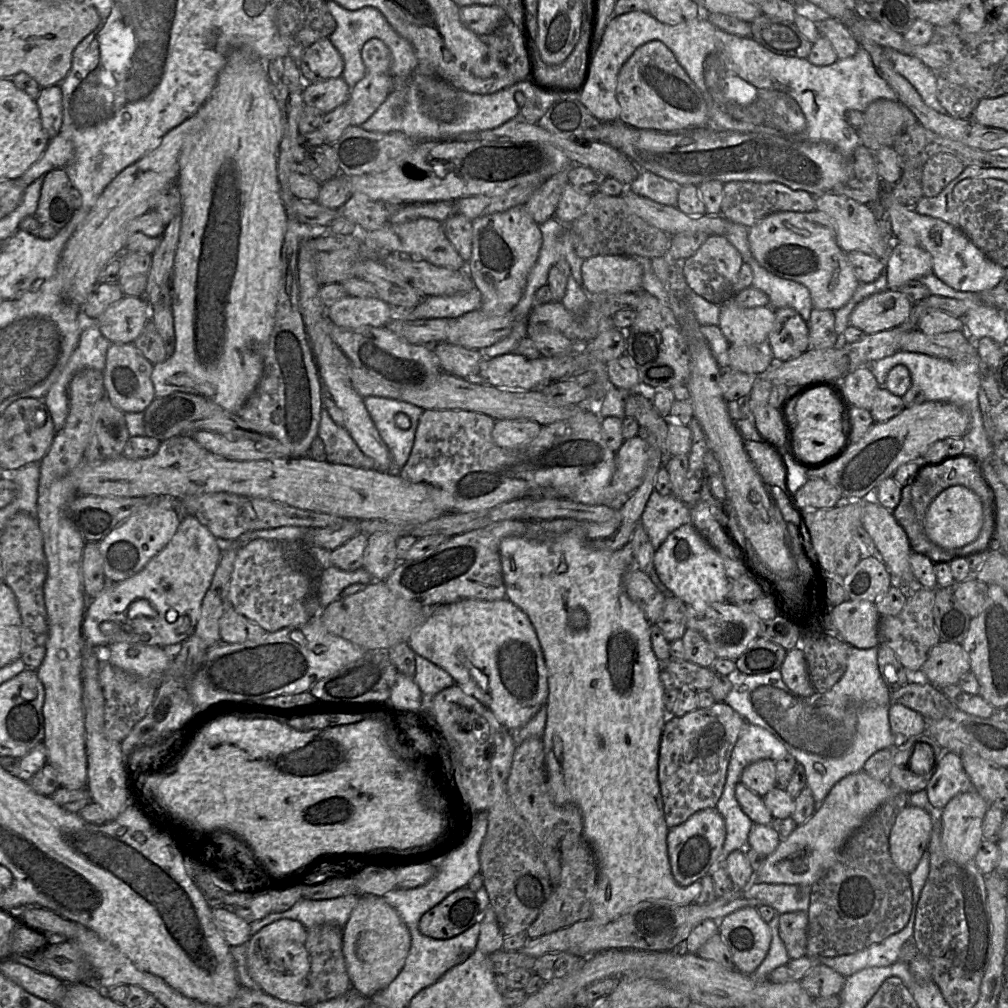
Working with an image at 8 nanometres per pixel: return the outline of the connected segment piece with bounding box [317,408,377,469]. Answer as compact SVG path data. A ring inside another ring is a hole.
M323 408L318 428L319 437L325 446L325 461L363 469L377 469L374 460L365 455L349 433L338 426Z

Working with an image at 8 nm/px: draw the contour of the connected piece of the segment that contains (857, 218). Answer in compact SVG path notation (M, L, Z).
M834 192L815 197L816 209L826 213L834 223L838 246L845 252L858 251L885 260L891 249L881 236L876 213L870 205L859 203L851 198Z

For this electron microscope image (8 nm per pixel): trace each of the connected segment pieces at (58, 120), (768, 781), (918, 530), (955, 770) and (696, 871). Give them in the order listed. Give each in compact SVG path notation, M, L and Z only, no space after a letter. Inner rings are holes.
M60 85L42 88L36 103L40 119L49 139L57 136L62 126L62 91Z
M761 759L747 765L740 780L747 788L763 797L777 786L776 761Z
M966 458L948 460L941 465L931 465L923 468L912 482L902 487L900 503L892 512L894 518L905 530L912 551L939 561L952 561L957 559L959 555L970 553L983 546L989 535L991 525L987 490L982 482L976 465L972 460ZM955 485L962 485L969 488L980 498L983 506L983 525L978 537L970 544L962 548L945 549L929 539L924 529L924 519L926 511L933 499L946 488Z
M945 751L936 771L926 787L928 800L936 810L942 810L956 795L972 789L961 756L953 751Z
M716 807L697 811L685 822L670 828L666 839L667 853L676 883L688 886L711 873L720 859L725 836L725 822Z

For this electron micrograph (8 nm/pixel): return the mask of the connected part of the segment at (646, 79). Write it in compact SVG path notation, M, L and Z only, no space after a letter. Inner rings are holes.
M661 41L640 46L624 63L618 74L616 97L620 105L619 120L631 127L674 132L709 123L703 94Z

